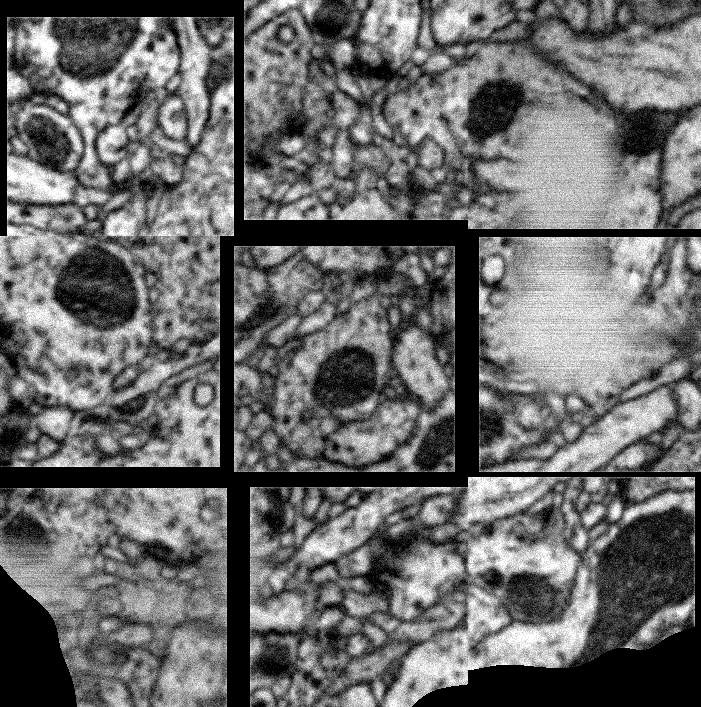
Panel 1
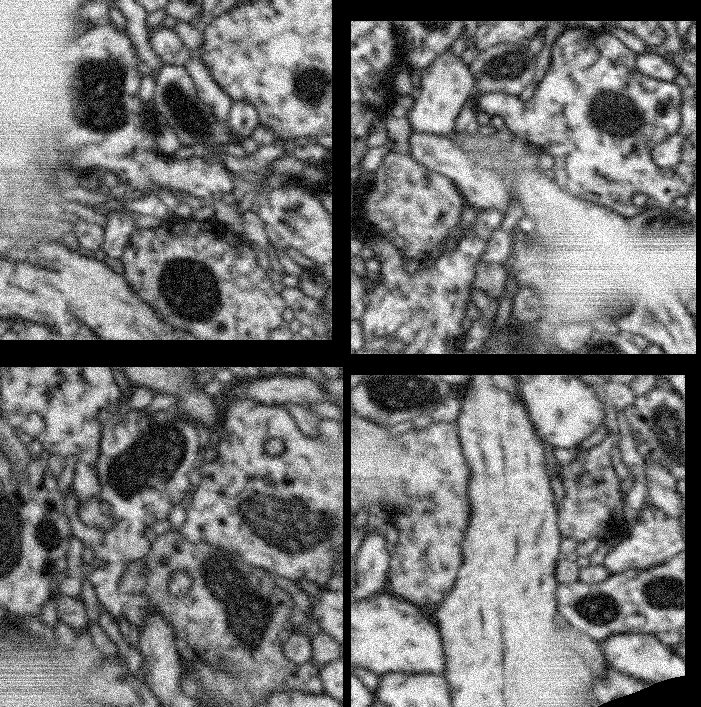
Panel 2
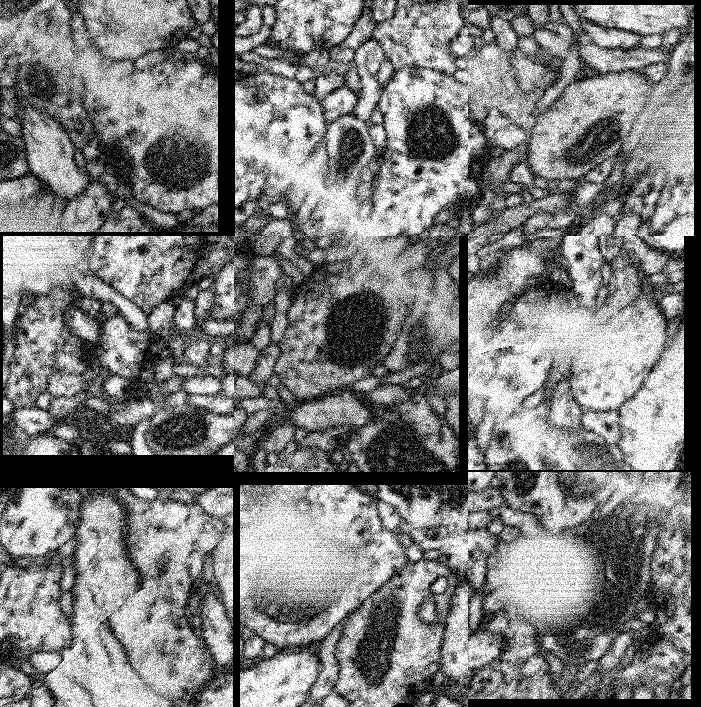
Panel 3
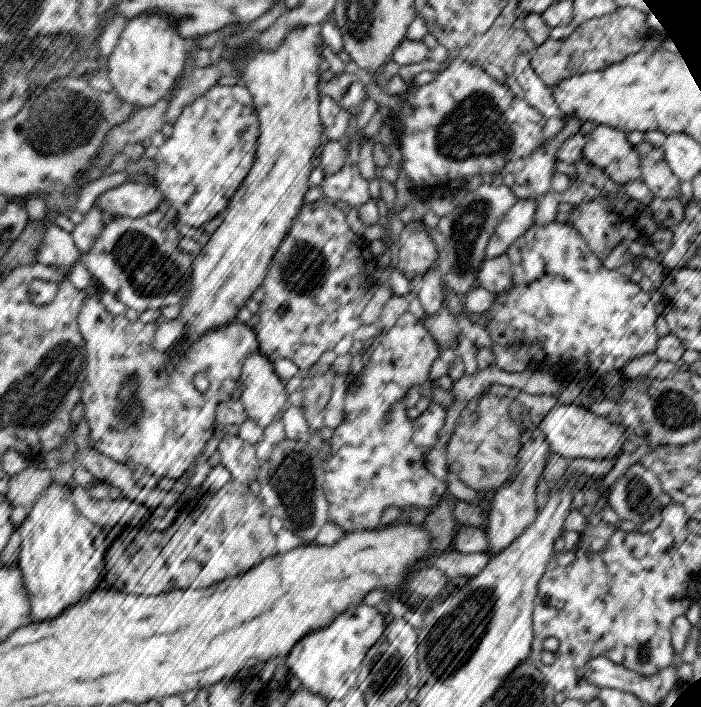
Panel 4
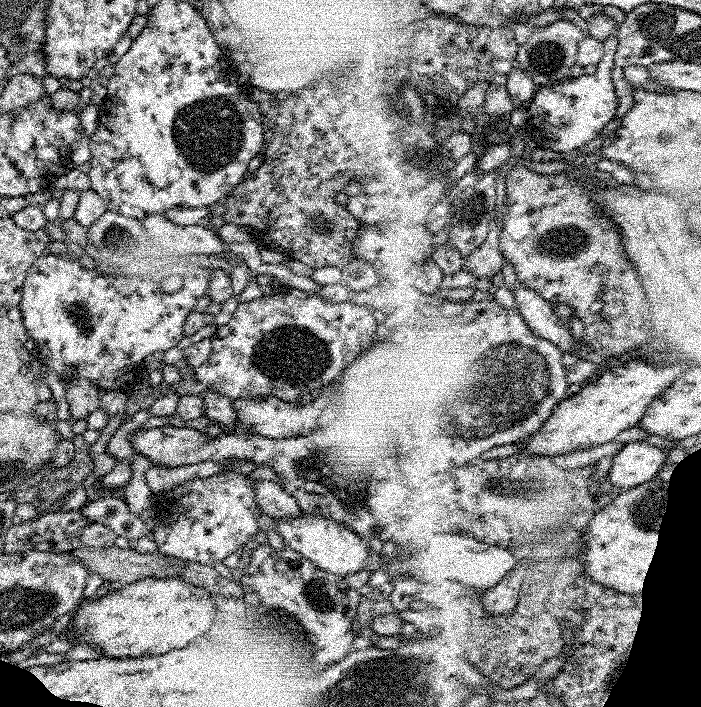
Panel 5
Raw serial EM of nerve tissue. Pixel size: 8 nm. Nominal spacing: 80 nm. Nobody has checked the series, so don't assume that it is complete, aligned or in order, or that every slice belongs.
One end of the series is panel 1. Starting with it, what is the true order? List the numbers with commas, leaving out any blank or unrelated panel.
1, 5, 3, 2, 4

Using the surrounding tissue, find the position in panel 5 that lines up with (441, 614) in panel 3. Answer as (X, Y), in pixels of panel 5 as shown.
(466, 536)

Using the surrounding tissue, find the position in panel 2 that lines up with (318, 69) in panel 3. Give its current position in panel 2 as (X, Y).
(184, 11)

